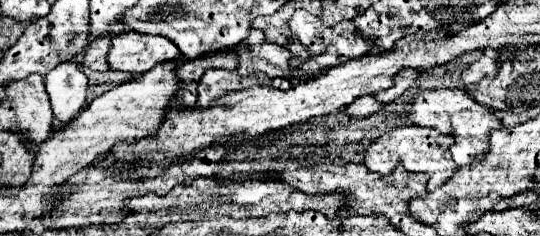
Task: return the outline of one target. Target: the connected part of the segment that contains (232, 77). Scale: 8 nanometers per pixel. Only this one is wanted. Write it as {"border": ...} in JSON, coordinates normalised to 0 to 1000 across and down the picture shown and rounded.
{"border":[[[383,297],[365,373],[365,449],[387,458],[394,424],[417,407],[417,390],[461,373],[461,331],[439,314],[439,297]]]}

